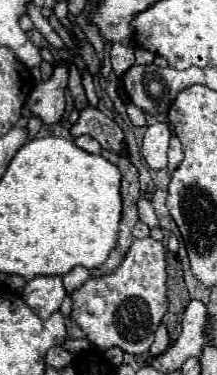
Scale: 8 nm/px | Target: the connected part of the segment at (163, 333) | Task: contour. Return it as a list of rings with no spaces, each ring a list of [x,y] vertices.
[[[160,325],[158,331],[156,331],[156,339],[154,339],[152,347],[150,347],[150,355],[160,355],[160,353],[164,353],[164,351],[168,349],[168,345],[170,345],[168,329],[166,329],[166,325]]]

